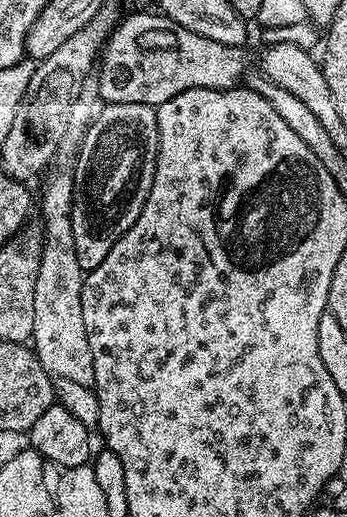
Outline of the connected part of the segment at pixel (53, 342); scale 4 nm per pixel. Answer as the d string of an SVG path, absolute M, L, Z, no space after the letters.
M70 161L61 162L58 163L59 171L48 180L47 191L43 194L48 206L43 210L43 226L41 225L43 251L39 257L37 284L33 288L33 332L30 341L33 343L36 356L39 357L41 368L45 368L45 376L49 376L53 384L58 405L73 412L73 416L77 416L81 424L95 428L99 425L99 401L93 376L93 352L89 352L89 336L85 336L85 315L81 313L81 292L85 271L81 268L81 264L77 264L77 244L73 244L73 220L71 219L75 167Z

